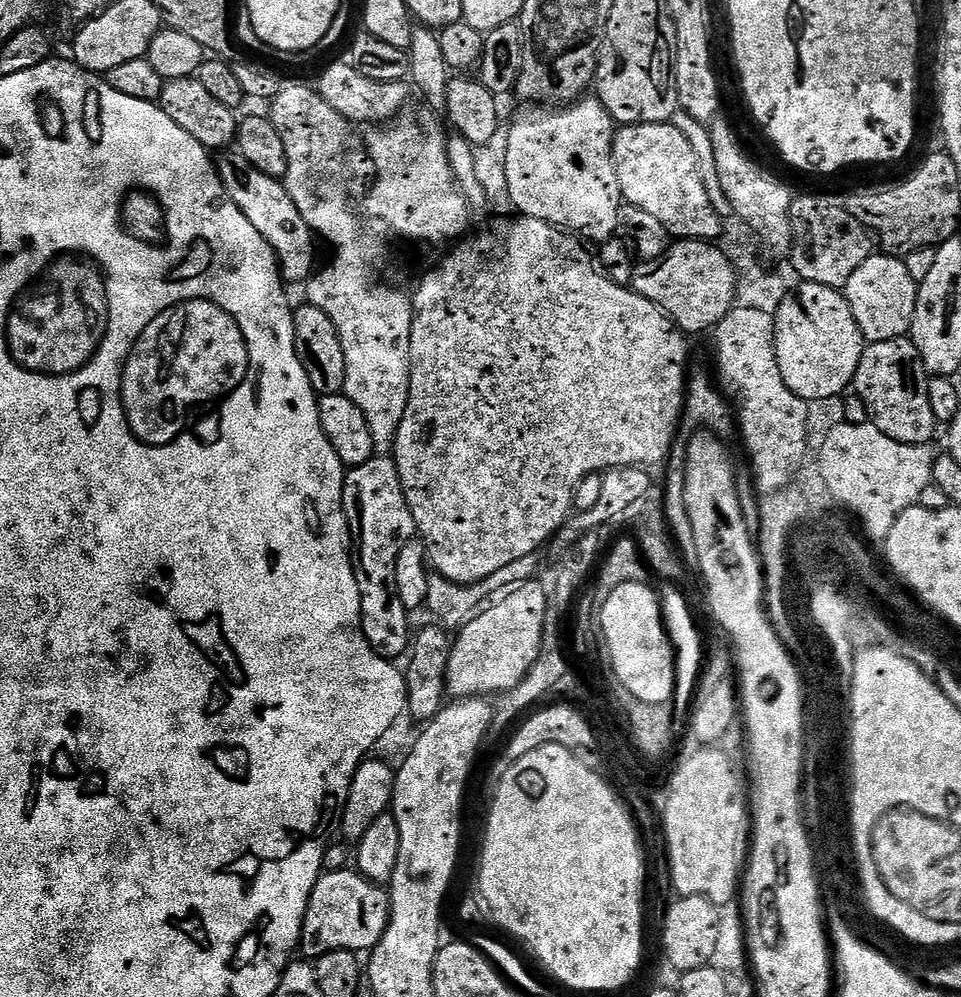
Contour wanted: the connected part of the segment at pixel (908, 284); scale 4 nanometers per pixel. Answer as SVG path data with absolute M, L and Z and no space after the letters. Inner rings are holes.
M873 254L854 270L850 282L842 291L858 322L865 341L877 344L907 337L912 330L916 309L918 281L910 278L910 270L896 254Z

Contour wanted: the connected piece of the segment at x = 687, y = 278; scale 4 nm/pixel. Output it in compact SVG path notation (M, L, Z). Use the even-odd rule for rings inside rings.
M677 239L664 256L637 263L631 287L672 317L685 334L715 329L737 303L738 272L729 253L707 240Z

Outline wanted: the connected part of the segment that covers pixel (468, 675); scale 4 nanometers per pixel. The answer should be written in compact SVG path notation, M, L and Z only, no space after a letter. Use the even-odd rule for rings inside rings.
M535 578L513 587L496 600L501 599L497 604L489 603L455 633L448 667L448 692L453 697L492 698L495 692L508 693L523 682L540 656L544 626L550 616L550 592L539 582Z

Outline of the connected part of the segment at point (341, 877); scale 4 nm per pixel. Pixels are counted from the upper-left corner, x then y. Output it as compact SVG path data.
M351 867L337 872L325 871L318 878L306 906L299 951L312 956L308 958L319 958L334 950L367 953L376 947L391 918L392 898L387 887L366 879Z

